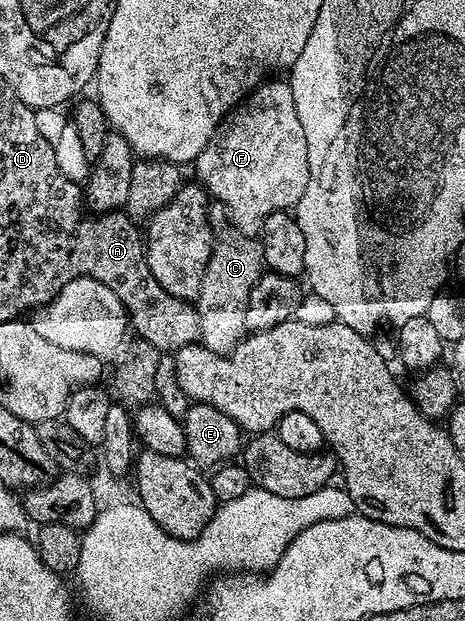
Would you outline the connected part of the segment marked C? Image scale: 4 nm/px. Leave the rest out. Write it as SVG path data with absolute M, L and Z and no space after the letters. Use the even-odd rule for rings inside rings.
M232 232L229 238L213 241L210 264L202 276L200 294L194 299L200 320L200 342L216 354L232 353L246 337L246 310L251 289L265 273L264 253L255 237Z

